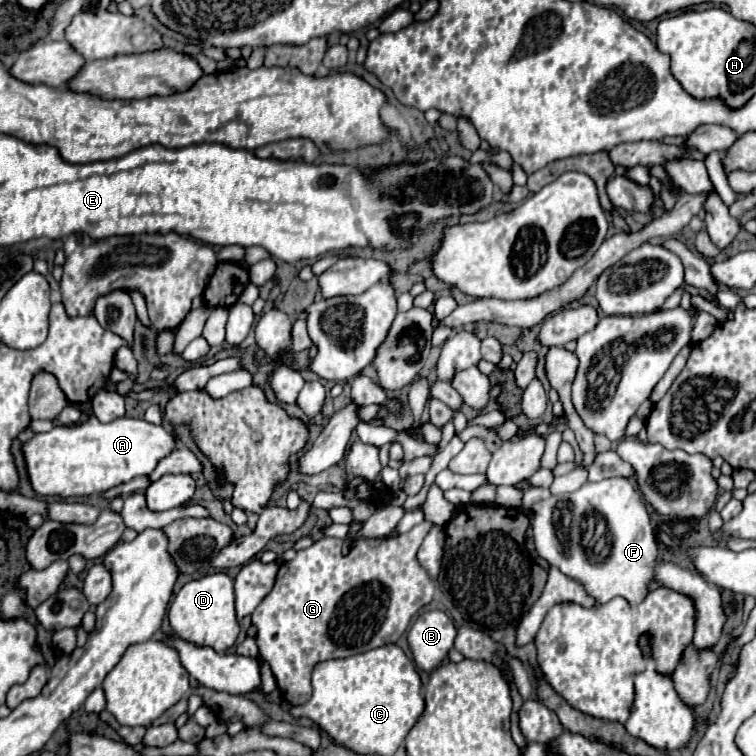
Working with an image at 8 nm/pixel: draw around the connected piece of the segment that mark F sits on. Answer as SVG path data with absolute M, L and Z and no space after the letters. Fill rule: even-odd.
M611 477L597 483L587 481L575 493L551 495L549 499L543 499L529 509L529 519L539 557L543 557L549 565L559 567L571 579L579 581L587 589L587 593L595 597L597 603L607 603L617 595L629 599L629 603L639 603L641 599L645 599L647 583L651 579L657 557L657 543L649 513L641 501L641 493L629 479ZM587 511L589 515L585 515ZM605 523L609 531L605 531ZM589 559L603 561L591 563Z

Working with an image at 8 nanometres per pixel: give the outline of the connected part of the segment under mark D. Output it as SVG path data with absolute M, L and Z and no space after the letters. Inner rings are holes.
M213 573L189 581L181 587L169 607L169 623L175 635L179 635L183 641L195 643L199 647L213 647L217 653L225 653L231 645L235 645L239 635L233 581L225 573Z

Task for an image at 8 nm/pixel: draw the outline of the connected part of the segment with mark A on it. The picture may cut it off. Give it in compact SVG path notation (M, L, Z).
M89 415L81 425L55 425L49 433L33 435L31 441L23 443L23 453L31 485L39 495L89 497L129 483L133 477L151 475L157 463L177 447L179 435L169 427L131 417L101 423Z

